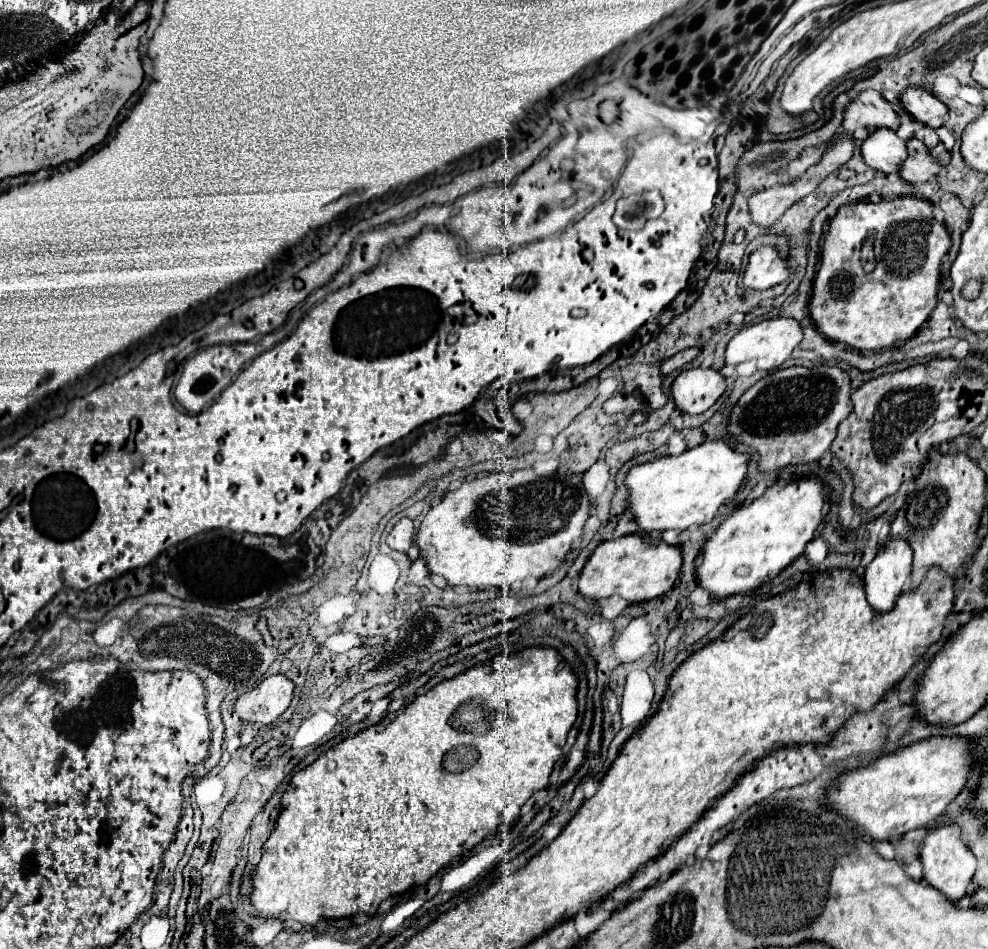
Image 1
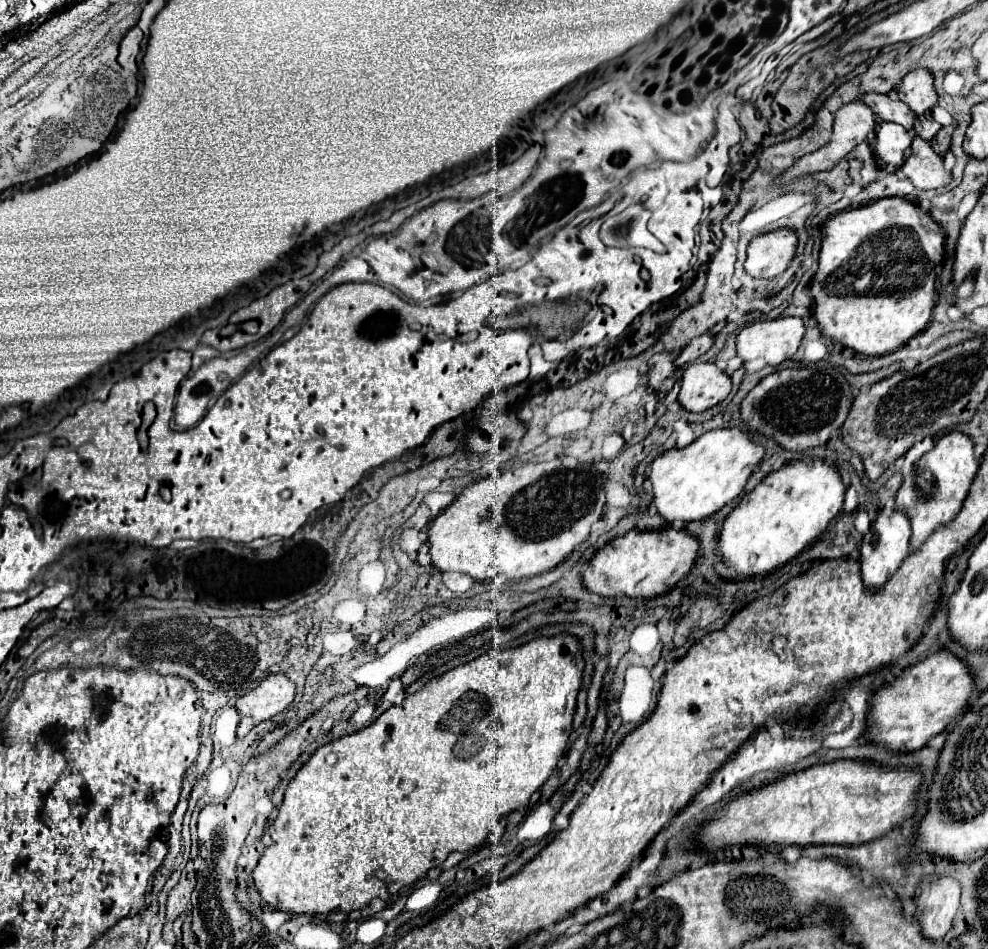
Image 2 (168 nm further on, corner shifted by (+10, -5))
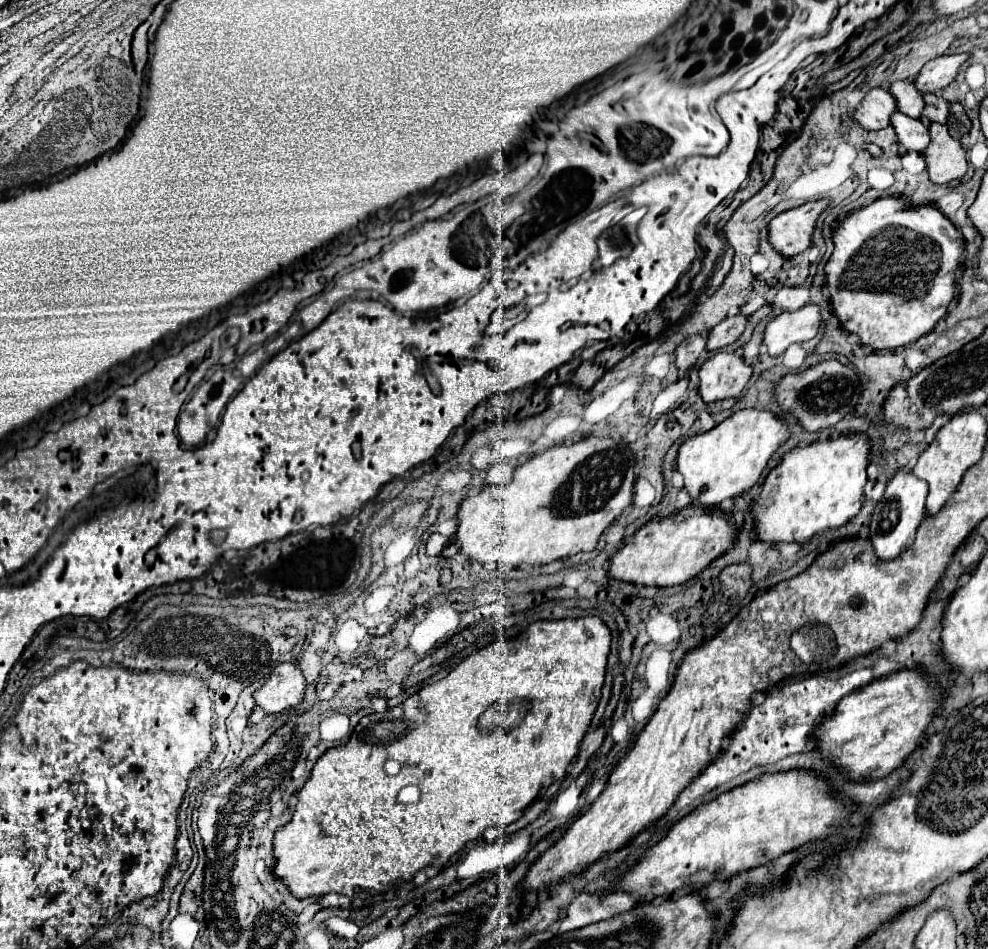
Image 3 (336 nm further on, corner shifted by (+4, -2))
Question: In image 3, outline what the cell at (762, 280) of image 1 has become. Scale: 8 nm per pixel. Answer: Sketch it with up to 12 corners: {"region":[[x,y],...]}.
{"region":[[830,200],[772,218],[770,244],[786,258],[812,244]]}

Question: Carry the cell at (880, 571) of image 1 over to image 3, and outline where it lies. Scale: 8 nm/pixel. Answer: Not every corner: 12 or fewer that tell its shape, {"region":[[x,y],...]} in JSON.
{"region":[[898,470],[870,522],[876,556],[894,560],[926,516],[928,486]]}

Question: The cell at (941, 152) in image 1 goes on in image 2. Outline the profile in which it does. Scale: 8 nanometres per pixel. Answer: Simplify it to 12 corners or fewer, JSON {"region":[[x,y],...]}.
{"region":[[956,127],[940,129],[940,133],[930,141],[932,149],[942,157],[950,147],[950,137]]}

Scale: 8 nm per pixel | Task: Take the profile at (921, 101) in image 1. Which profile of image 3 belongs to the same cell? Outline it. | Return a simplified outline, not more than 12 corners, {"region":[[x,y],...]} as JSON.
{"region":[[970,54],[930,60],[918,74],[920,92],[946,88]]}

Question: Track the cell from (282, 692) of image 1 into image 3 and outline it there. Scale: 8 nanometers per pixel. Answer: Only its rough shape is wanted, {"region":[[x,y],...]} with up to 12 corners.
{"region":[[292,662],[278,664],[254,700],[278,714],[304,700],[306,680]]}

